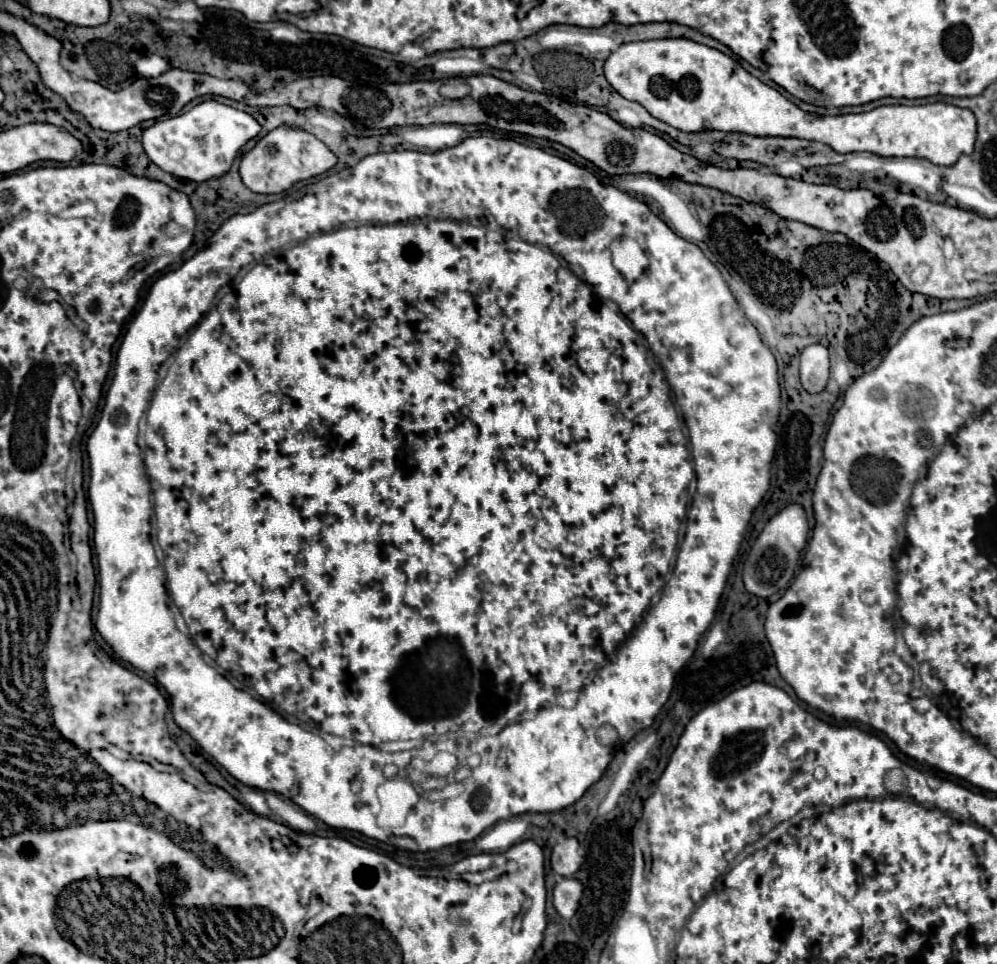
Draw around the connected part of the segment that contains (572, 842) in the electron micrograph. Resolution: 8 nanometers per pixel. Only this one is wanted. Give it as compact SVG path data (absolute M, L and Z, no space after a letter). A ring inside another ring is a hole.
M567 838L561 844L555 844L551 854L551 868L553 872L569 878L573 876L581 866L581 852L577 838Z

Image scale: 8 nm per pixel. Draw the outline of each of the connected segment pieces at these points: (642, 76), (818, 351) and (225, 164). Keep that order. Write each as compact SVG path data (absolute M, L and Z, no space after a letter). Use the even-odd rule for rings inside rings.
M687 38L625 42L607 58L605 78L623 98L641 104L651 116L683 132L723 130L723 132L743 132L751 136L793 136L827 144L839 154L873 152L885 158L913 156L913 158L931 160L933 164L939 166L953 166L963 154L971 154L977 138L975 114L967 108L959 108L945 102L923 104L923 106L879 106L871 112L841 114L841 116L807 114L801 108L797 108L793 102L789 102L785 96L781 96L775 88L763 84L747 70L743 70L743 66L737 60L725 56L715 48L697 44Z
M811 344L801 352L801 384L809 394L819 394L829 380L829 352L821 344Z
M205 100L184 114L145 128L143 148L149 160L155 162L161 170L179 178L203 182L226 174L239 150L251 138L255 138L259 130L261 126L251 114L217 100ZM209 150L215 150L215 158L203 158L209 156Z

